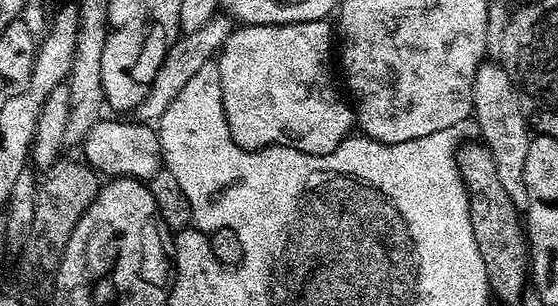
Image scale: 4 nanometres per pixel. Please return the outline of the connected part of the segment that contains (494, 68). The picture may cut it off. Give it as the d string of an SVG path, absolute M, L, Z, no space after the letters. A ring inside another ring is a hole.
M489 60L480 63L471 89L471 102L473 118L474 121L477 120L481 134L480 141L493 157L501 188L504 188L516 209L525 210L528 206L528 196L526 195L524 172L526 153L529 152L531 143L531 130L521 115L521 106L517 103L512 82L502 65L493 64Z

